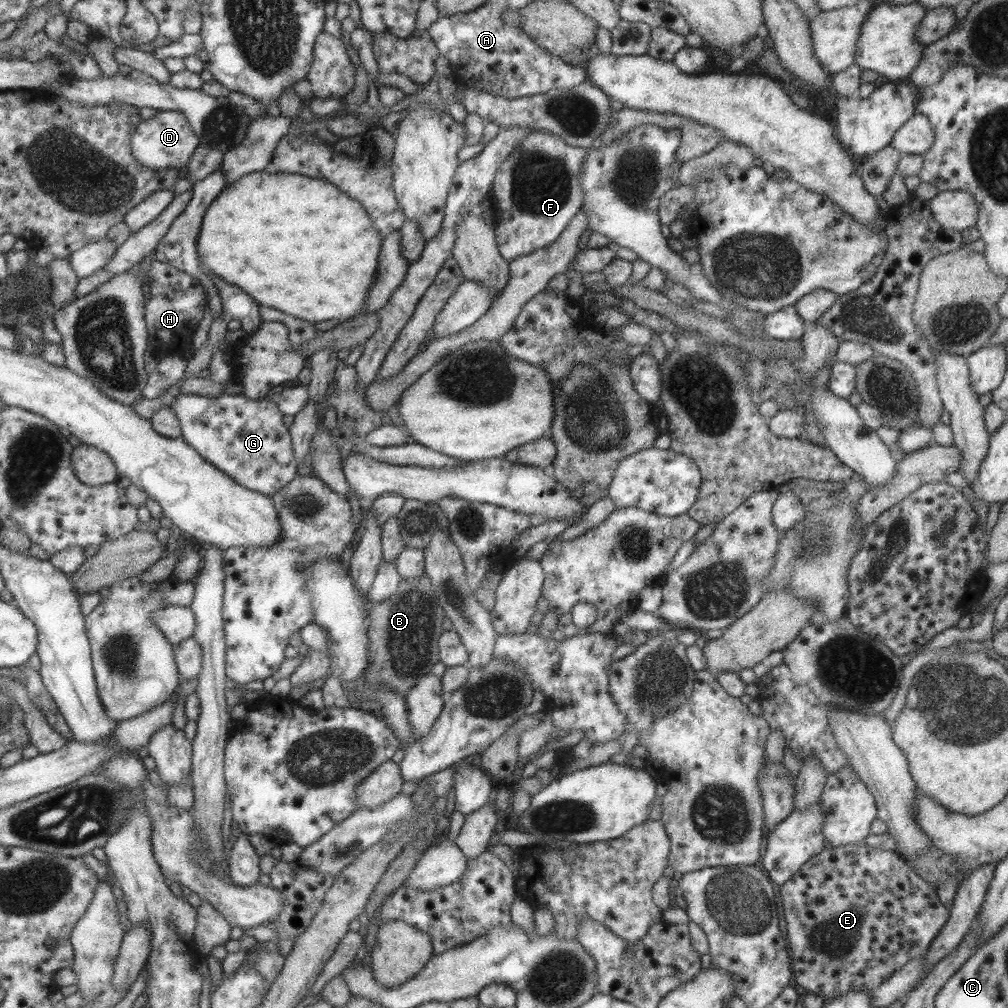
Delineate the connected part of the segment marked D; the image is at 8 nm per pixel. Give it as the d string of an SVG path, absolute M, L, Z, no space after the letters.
M170 110L157 111L151 119L140 120L129 140L131 155L137 162L155 170L167 167L183 170L198 145L199 140L186 118L180 112Z

